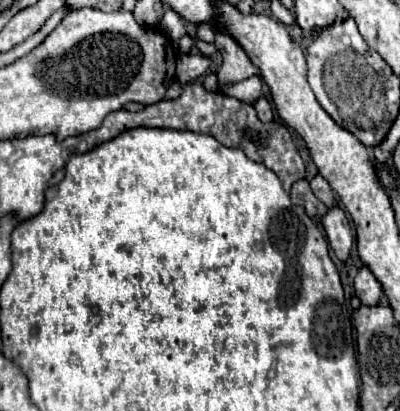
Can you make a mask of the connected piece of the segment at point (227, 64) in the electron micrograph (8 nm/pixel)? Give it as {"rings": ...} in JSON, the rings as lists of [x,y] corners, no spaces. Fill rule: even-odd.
{"rings":[[[215,30],[215,46],[223,56],[223,64],[217,72],[219,82],[241,82],[259,74],[259,68],[247,58],[243,48],[229,34]]]}

